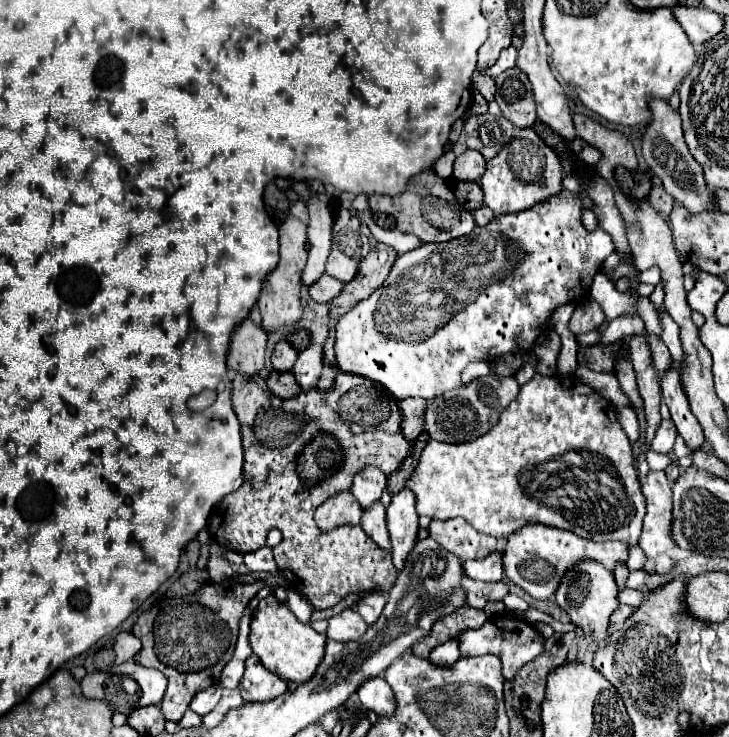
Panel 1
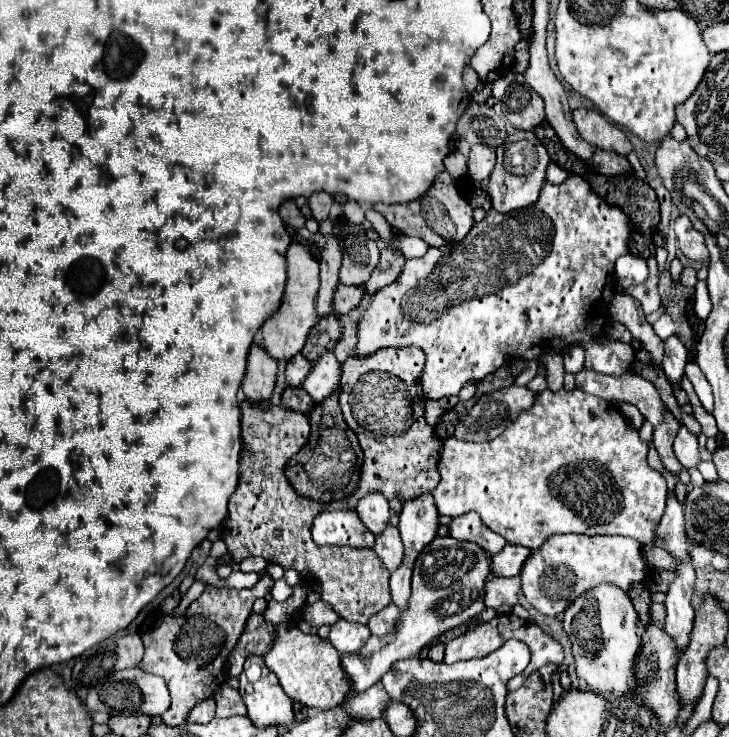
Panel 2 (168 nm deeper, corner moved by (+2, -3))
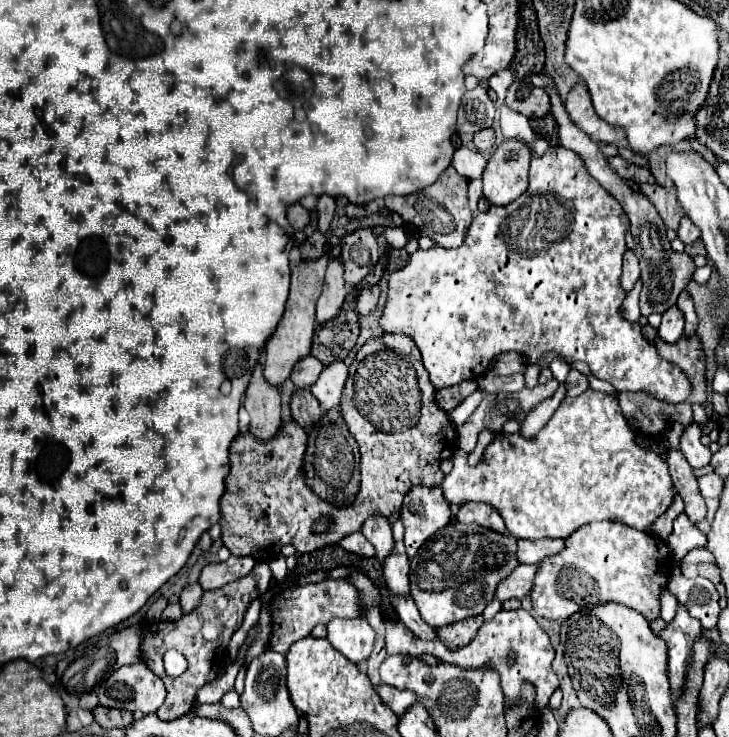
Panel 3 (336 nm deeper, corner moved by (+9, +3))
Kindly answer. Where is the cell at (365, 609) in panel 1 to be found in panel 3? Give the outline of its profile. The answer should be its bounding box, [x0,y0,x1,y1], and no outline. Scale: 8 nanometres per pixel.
[387,608,559,710]

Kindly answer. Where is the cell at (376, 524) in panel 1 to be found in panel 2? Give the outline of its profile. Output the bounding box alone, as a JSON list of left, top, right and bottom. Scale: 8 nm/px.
[374,520,404,572]

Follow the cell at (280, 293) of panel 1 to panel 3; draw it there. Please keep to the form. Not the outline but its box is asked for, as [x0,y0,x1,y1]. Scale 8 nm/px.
[265,258,327,386]

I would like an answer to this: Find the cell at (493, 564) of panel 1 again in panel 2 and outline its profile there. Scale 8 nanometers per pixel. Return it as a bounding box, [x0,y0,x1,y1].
[490,544,530,576]

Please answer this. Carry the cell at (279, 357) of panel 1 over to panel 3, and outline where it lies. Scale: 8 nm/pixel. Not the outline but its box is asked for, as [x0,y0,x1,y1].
[291,356,323,388]

